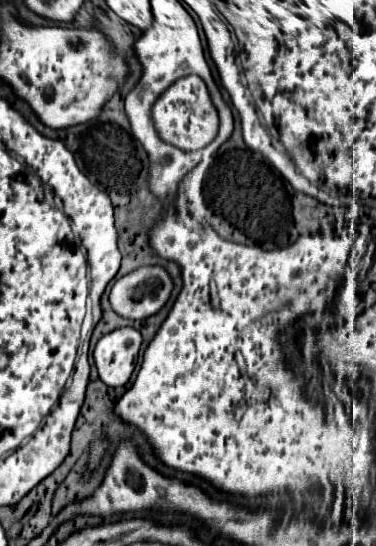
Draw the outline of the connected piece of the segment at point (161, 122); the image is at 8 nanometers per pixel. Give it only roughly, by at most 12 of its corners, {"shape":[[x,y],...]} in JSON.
{"shape":[[185,75],[151,107],[159,137],[181,149],[219,129],[205,83]]}

